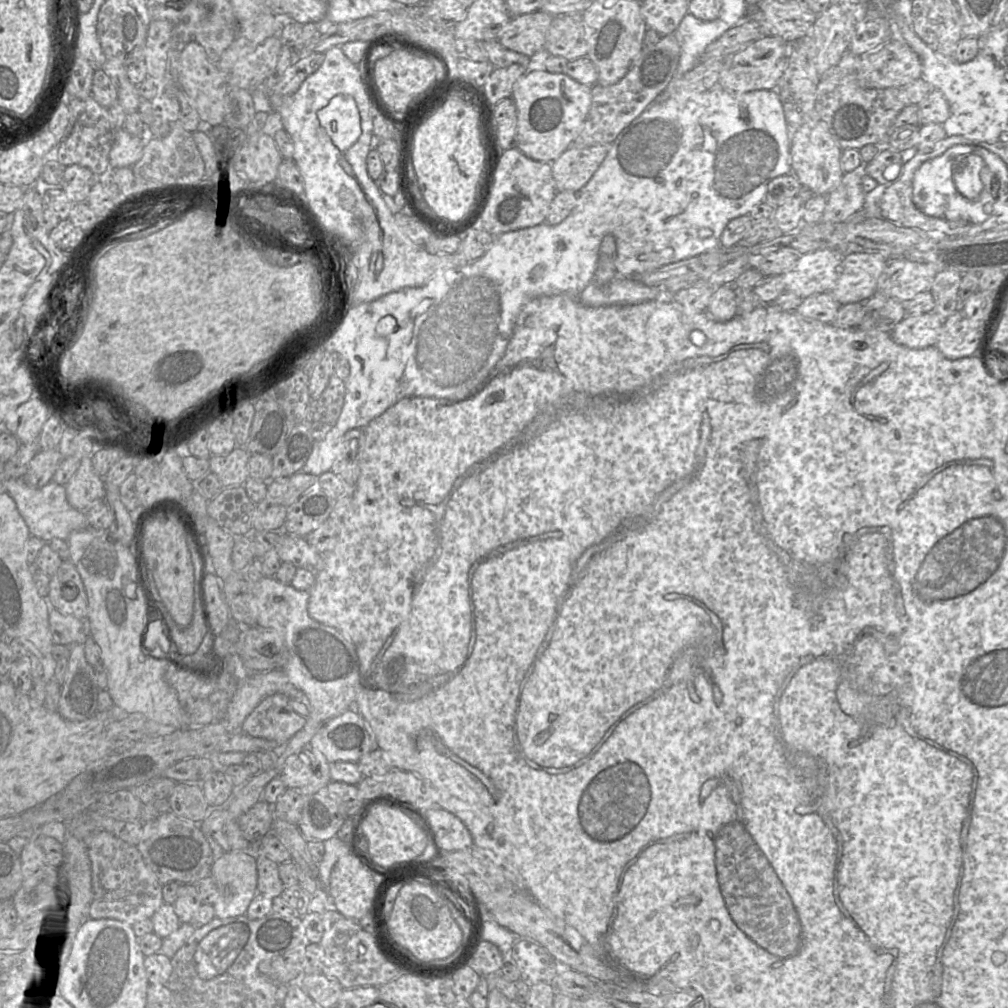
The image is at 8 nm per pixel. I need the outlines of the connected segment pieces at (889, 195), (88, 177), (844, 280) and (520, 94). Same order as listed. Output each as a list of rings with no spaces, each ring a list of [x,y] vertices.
[[[946,135],[942,140],[937,142],[928,153],[920,153],[915,149],[913,151],[901,152],[903,158],[901,174],[896,181],[885,187],[884,193],[881,197],[880,208],[882,218],[902,227],[914,228],[927,233],[945,235],[976,234],[982,231],[995,229],[996,226],[1001,225],[999,223],[1002,222],[1001,215],[993,215],[982,223],[951,221],[944,218],[928,216],[919,210],[913,202],[913,177],[920,165],[927,160],[944,154],[951,146],[969,144],[972,144],[972,140],[967,139],[963,135]]]
[[[78,164],[65,166],[62,189],[72,203],[86,202],[92,186],[97,182],[97,177],[87,167]]]
[[[878,251],[853,252],[843,256],[838,278],[827,292],[841,305],[864,302],[877,292],[877,284],[887,263]]]
[[[532,70],[515,82],[511,97],[517,108],[514,146],[530,159],[553,163],[574,144],[579,135],[592,104],[592,86],[582,84],[566,73]]]

